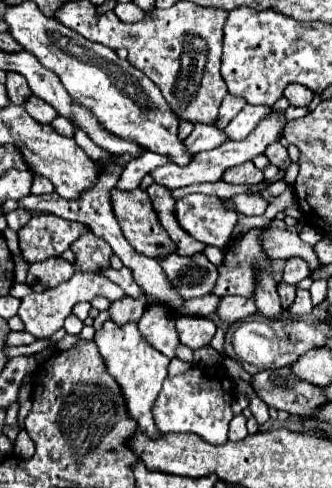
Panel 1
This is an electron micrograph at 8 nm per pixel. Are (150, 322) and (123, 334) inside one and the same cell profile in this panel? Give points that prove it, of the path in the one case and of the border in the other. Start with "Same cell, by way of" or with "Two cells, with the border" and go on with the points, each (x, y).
Two cells, with the border (138, 322), (138, 328), (143, 337), (157, 351), (166, 355), (170, 360)

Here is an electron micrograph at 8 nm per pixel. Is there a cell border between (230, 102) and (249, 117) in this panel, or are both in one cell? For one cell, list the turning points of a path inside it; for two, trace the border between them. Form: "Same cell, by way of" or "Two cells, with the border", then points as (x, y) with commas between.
Two cells, with the border (223, 130), (231, 122), (231, 119), (233, 119), (235, 115), (238, 115), (248, 104)

